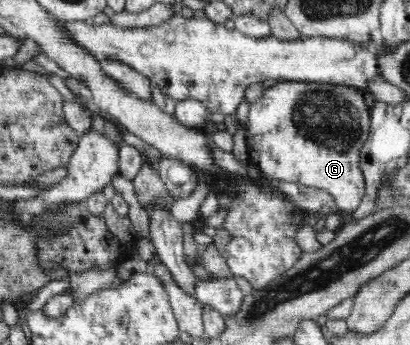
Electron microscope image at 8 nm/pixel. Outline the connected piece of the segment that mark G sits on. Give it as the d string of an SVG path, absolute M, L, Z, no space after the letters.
M279 81L264 90L264 94L252 103L249 108L248 122L246 125L246 141L249 148L250 161L257 169L272 179L284 182L296 182L304 184L304 186L312 186L312 188L322 188L334 197L336 205L342 211L354 211L362 203L362 198L365 196L366 183L364 182L364 174L361 170L361 151L362 146L365 146L369 138L369 129L371 125L371 108L364 101L362 91L355 87L348 87L330 83L320 82L294 82L294 81Z

